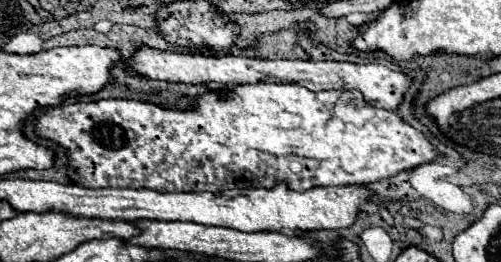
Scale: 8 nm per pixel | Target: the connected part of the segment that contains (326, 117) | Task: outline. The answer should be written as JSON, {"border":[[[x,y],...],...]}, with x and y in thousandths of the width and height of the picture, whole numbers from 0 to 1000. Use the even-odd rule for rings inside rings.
{"border":[[[489,321],[489,328],[465,328],[461,344],[461,374],[441,382],[429,351],[413,351],[397,374],[393,412],[389,420],[353,420],[353,412],[325,412],[317,397],[297,397],[297,389],[277,389],[277,382],[198,382],[198,389],[154,389],[154,397],[126,397],[126,405],[110,405],[90,420],[86,435],[78,435],[70,481],[78,519],[106,534],[110,550],[126,557],[138,573],[138,679],[158,702],[158,710],[174,710],[174,718],[214,718],[214,710],[230,710],[230,718],[301,718],[301,725],[317,725],[317,733],[445,733],[453,718],[541,718],[553,695],[573,695],[577,718],[585,725],[617,725],[625,710],[689,710],[689,702],[741,702],[764,679],[780,679],[796,656],[832,641],[840,626],[864,618],[872,595],[880,595],[880,580],[852,534],[852,519],[844,504],[836,504],[832,489],[824,489],[820,473],[812,473],[792,427],[780,420],[760,420],[760,412],[745,412],[737,397],[729,397],[729,435],[725,435],[725,366],[713,344],[653,344],[653,351],[625,351],[613,344],[597,321]],[[685,382],[693,389],[689,412],[697,412],[701,427],[709,427],[709,443],[725,435],[725,466],[717,473],[713,458],[697,450],[685,458],[669,412],[673,389]]]}

